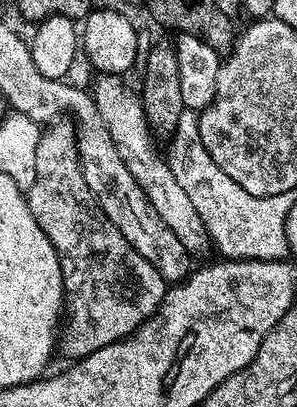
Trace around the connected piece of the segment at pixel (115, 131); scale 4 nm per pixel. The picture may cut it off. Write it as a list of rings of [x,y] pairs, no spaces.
[[[98,73],[96,77],[93,86],[91,85],[93,103],[99,108],[99,116],[109,130],[111,140],[115,144],[115,152],[119,152],[119,160],[123,160],[127,172],[135,176],[135,184],[139,184],[139,188],[145,193],[145,199],[155,208],[163,224],[167,224],[167,228],[175,232],[179,244],[183,244],[183,248],[187,248],[190,255],[197,256],[205,249],[210,249],[208,230],[199,213],[195,212],[190,197],[175,180],[175,175],[168,167],[166,159],[160,153],[157,155],[153,151],[153,138],[149,135],[151,127],[145,121],[140,93],[134,87],[132,90],[120,74]]]

